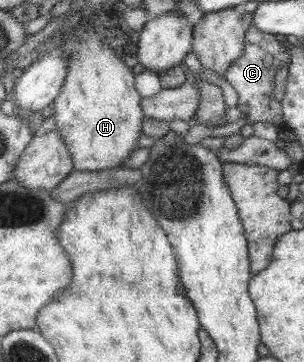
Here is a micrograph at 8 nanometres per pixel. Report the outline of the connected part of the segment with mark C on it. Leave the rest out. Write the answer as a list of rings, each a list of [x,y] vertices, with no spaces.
[[[247,25],[244,35],[243,53],[233,60],[222,75],[236,91],[236,106],[243,116],[247,117],[250,124],[271,122],[282,128],[281,104],[275,101],[272,94],[274,75],[279,66],[288,63],[288,52],[275,40],[275,36],[259,31],[251,25]]]

